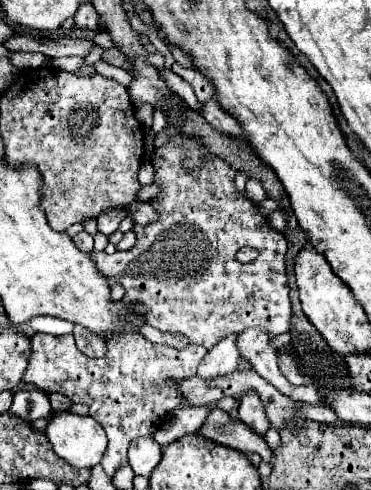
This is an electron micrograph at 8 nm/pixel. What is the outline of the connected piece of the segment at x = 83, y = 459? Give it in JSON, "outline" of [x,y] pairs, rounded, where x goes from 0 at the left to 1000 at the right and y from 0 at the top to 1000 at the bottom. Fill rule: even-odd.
{"outline":[[[183,839],[146,843],[124,892],[146,924],[199,957],[248,957],[286,920],[286,888],[248,851],[194,847]]]}

